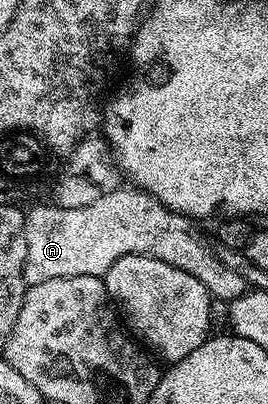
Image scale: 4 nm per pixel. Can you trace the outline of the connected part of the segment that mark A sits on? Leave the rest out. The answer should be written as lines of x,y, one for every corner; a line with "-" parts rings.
123,185
118,190
100,197
100,201
92,201
92,205
84,205
84,209
64,209
47,205
34,207
26,211
26,282
33,285
40,281
52,281
56,277
84,277
85,275
105,276
116,261
125,255
151,255
160,261
168,261
168,265
176,265
176,269
184,269
184,273
192,273
200,285
214,299
234,300
248,291
248,284
240,273
232,273
220,261
217,250
206,244
204,236
198,232
199,224
191,220
189,215
181,215
168,209
156,197
147,191
139,191
133,185

